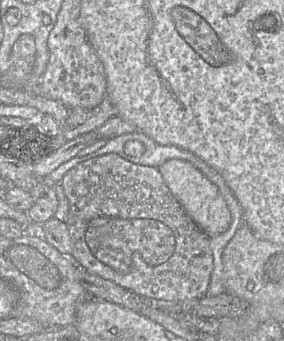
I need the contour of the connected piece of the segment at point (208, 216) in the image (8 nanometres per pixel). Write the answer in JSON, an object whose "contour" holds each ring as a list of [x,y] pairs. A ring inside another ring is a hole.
{"contour":[[[174,158],[164,162],[158,169],[172,195],[208,237],[219,235],[229,228],[232,217],[225,199],[198,168],[186,160]]]}

